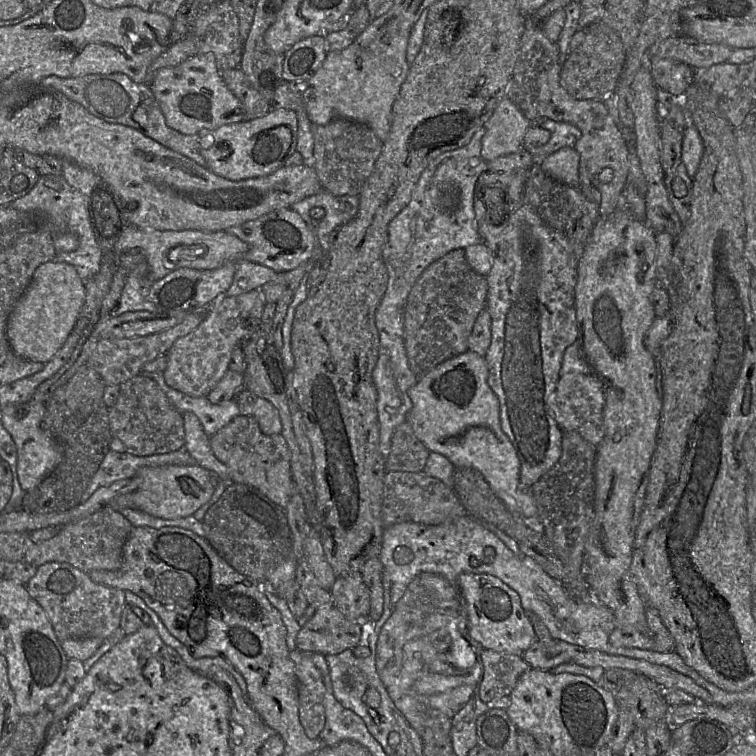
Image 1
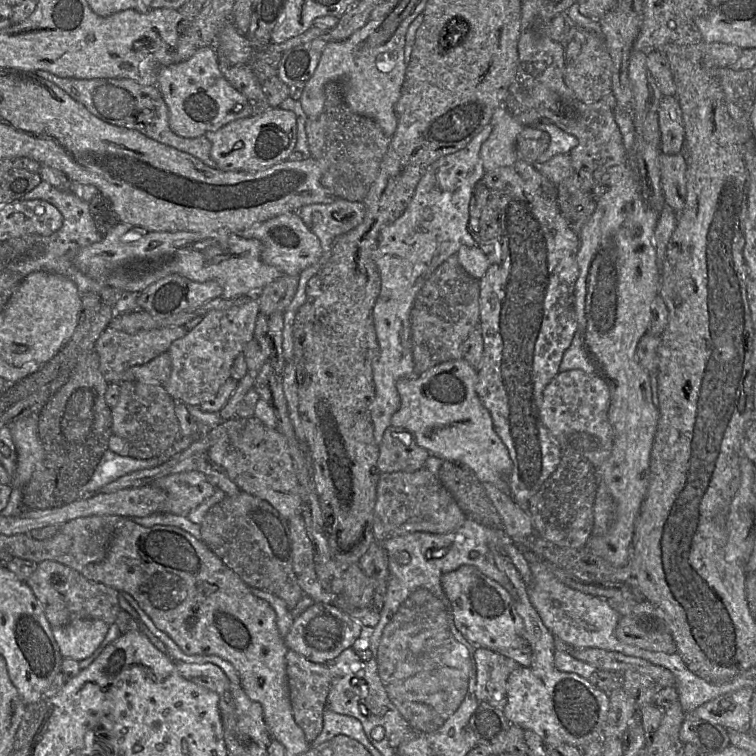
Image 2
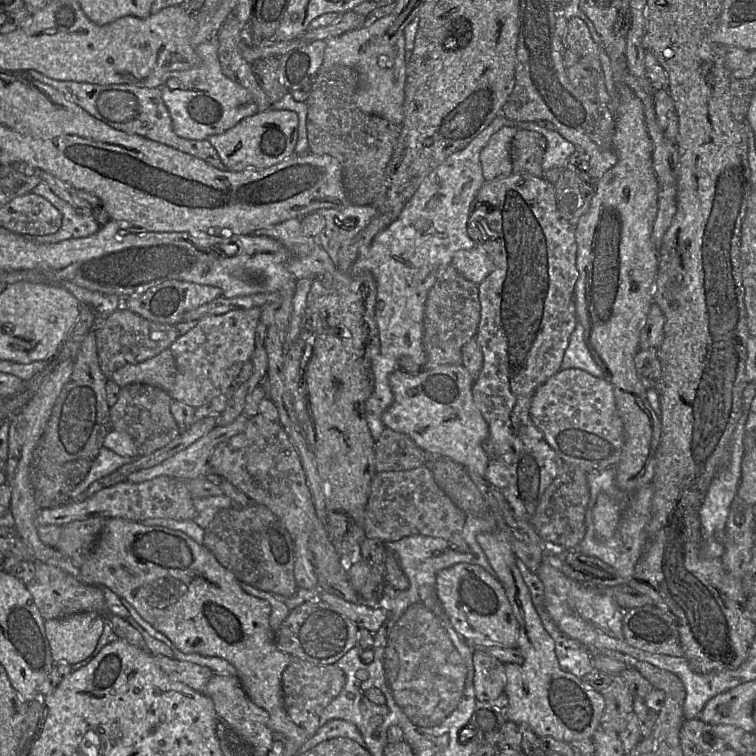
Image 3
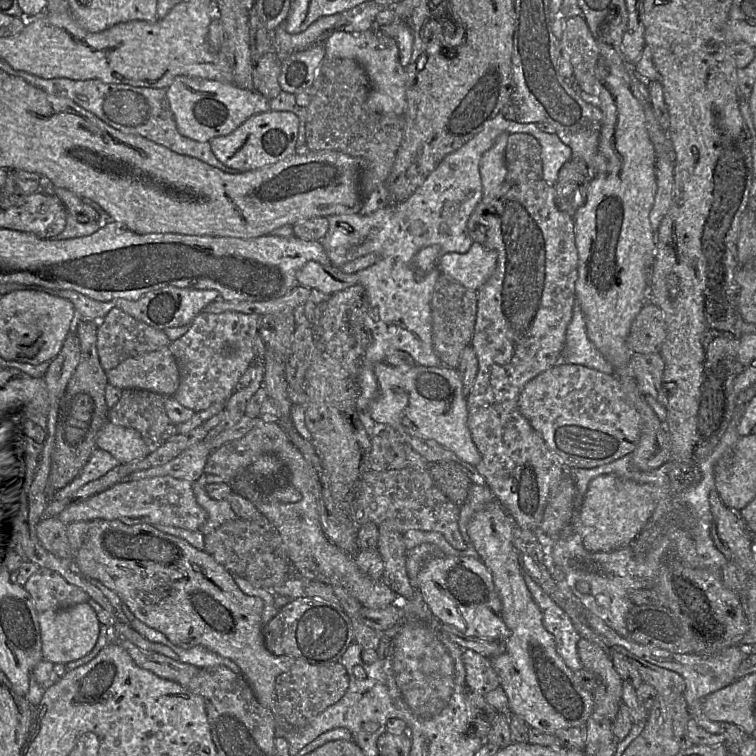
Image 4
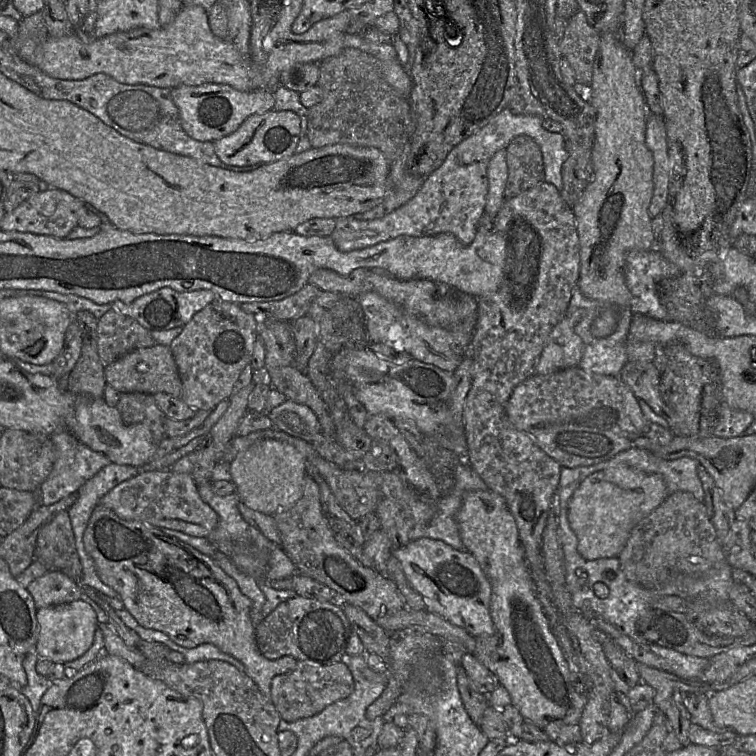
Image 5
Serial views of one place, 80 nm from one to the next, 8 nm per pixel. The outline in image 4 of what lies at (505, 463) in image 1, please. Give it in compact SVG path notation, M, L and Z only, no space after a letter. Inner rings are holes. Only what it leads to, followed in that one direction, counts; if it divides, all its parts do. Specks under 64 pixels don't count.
M386 361L374 365L378 382L376 398L370 404L370 415L379 426L389 426L404 435L434 441L452 451L460 460L476 467L481 454L467 425L468 409L463 383L457 368L414 365L393 366Z

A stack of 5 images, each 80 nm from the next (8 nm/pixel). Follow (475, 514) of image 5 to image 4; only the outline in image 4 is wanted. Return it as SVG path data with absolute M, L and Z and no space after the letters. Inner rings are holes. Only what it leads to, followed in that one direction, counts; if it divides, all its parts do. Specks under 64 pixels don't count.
M494 500L473 516L467 528L468 536L479 559L492 574L495 588L502 603L502 619L510 630L509 638L503 642L504 653L491 660L500 686L508 697L507 713L522 717L530 728L555 735L562 729L584 727L594 712L594 700L592 693L578 684L574 678L574 672L566 666L557 653L554 637L544 627L543 615L524 581L518 556L514 549L512 536L514 526L509 514L497 500Z

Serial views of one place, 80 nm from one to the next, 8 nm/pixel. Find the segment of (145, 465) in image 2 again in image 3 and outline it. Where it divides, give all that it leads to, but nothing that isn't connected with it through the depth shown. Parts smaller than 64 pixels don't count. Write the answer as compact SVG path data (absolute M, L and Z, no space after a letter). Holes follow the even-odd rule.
M101 447L86 478L73 490L72 501L86 499L81 498L81 494L84 493L94 481L107 476L133 459L135 458L120 456L106 447Z

